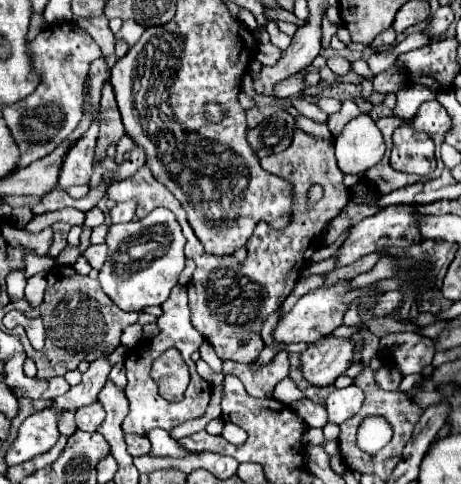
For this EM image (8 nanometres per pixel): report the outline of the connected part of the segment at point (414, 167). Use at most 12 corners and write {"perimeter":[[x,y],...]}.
{"perimeter":[[408,125],[394,131],[390,165],[430,175],[434,143]]}

